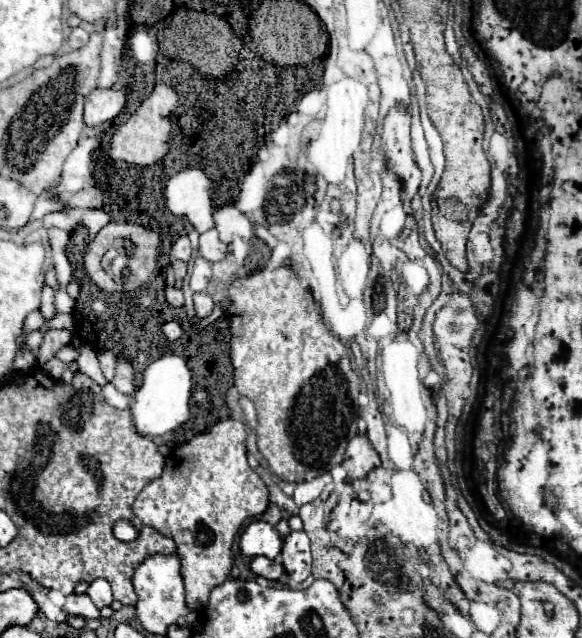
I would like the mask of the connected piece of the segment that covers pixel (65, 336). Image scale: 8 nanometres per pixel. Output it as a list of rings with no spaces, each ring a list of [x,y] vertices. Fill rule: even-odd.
[[[60,329],[46,331],[44,341],[42,341],[40,349],[38,349],[38,357],[36,357],[38,365],[44,365],[46,361],[50,361],[58,349],[62,349],[64,345],[70,343],[70,339],[72,339],[70,331],[60,331]]]

